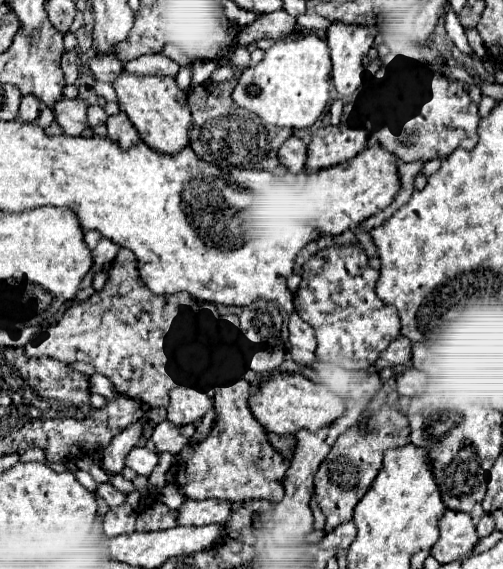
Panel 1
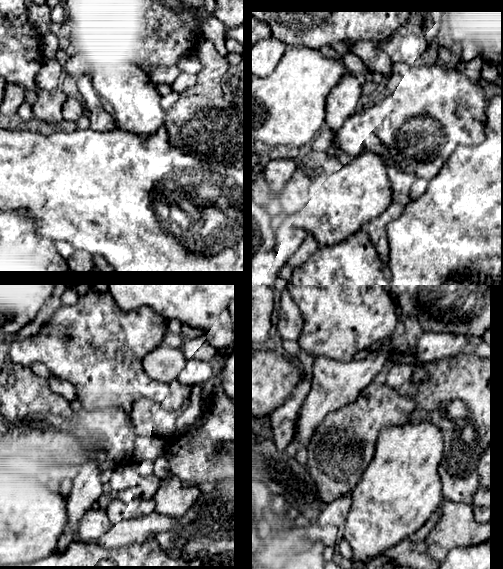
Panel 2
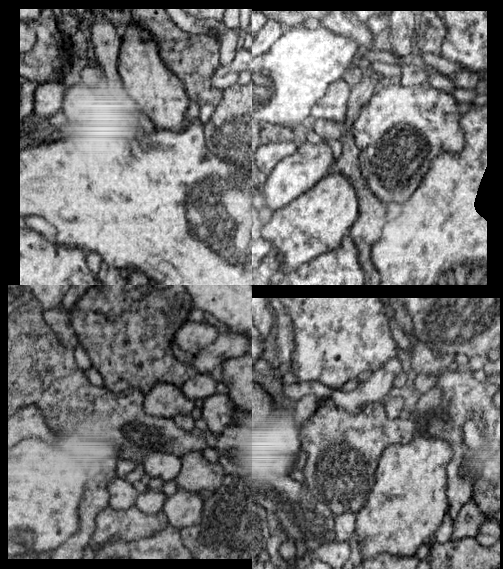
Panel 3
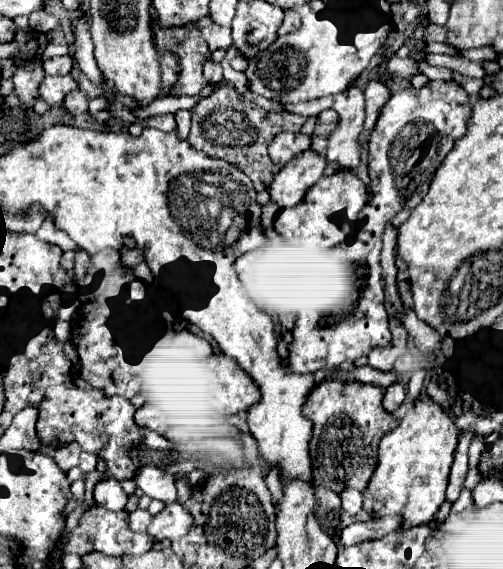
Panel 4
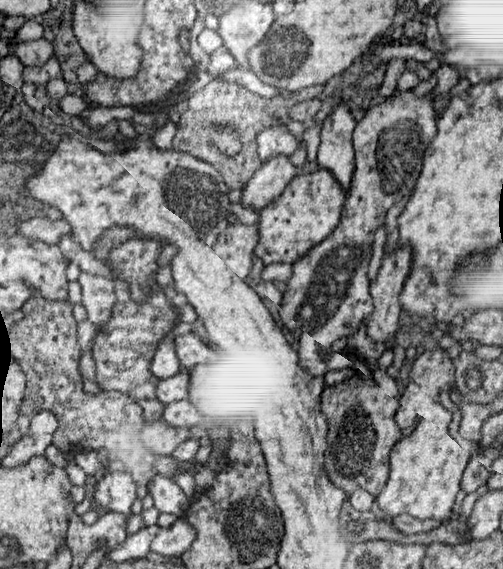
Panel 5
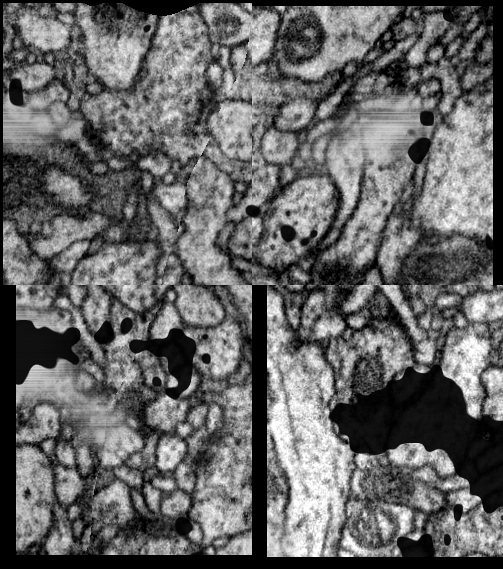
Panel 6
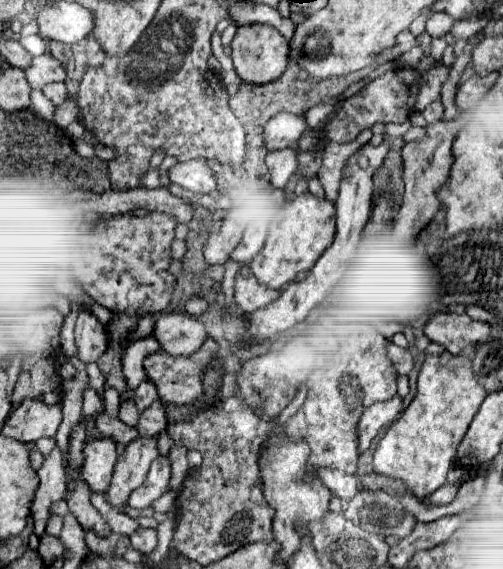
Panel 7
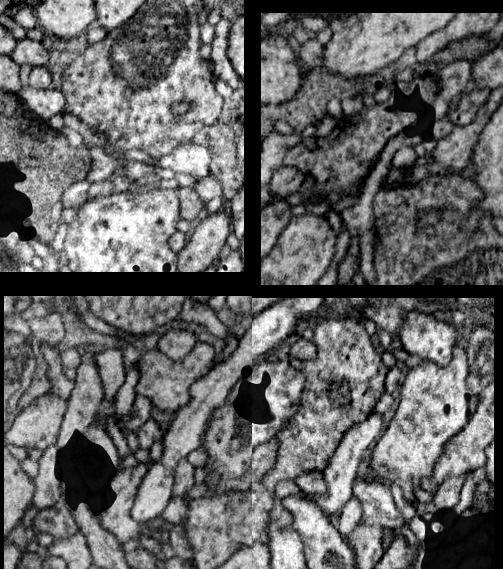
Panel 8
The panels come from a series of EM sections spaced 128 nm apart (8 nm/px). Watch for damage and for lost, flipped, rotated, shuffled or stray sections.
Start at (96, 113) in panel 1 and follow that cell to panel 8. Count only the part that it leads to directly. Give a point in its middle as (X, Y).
(40, 78)

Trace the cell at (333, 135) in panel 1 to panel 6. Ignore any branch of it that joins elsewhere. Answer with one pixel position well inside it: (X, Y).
(264, 185)

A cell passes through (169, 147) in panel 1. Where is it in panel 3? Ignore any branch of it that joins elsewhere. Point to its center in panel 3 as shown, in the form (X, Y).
(158, 92)

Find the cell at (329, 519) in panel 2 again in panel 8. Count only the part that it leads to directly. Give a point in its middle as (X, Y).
(314, 485)

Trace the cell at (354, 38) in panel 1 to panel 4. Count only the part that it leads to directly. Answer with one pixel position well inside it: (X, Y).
(343, 148)

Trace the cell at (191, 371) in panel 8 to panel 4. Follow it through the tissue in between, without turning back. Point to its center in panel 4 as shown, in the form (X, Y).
(226, 388)

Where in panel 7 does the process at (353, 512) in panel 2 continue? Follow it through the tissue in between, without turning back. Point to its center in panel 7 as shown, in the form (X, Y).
(419, 450)

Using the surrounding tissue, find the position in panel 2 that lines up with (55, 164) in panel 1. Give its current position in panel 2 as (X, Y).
(38, 164)

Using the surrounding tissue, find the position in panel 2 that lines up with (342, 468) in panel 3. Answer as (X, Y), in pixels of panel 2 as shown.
(340, 441)

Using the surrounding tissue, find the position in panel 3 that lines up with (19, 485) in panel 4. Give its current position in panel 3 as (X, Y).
(26, 475)

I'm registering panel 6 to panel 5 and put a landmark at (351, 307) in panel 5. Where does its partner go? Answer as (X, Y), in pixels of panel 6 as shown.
(382, 286)

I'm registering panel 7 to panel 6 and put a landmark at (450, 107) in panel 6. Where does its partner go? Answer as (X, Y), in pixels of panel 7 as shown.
(456, 118)

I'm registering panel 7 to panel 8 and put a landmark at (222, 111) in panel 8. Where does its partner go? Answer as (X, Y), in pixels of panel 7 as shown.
(230, 124)

